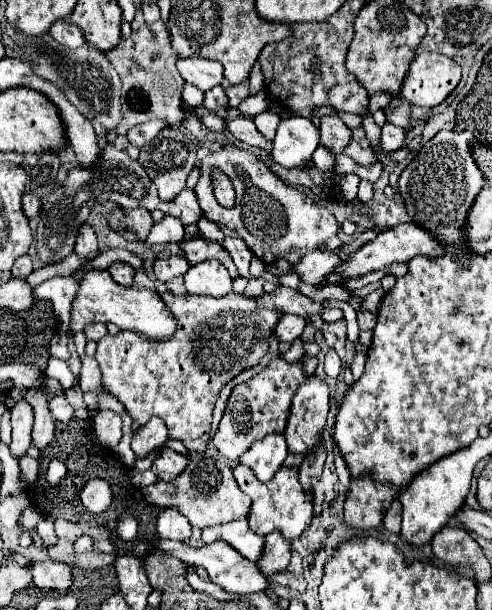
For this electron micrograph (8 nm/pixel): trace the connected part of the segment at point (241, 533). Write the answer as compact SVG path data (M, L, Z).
M247 517L237 519L237 521L229 521L217 527L207 527L203 529L203 541L211 543L211 541L227 541L231 547L235 547L245 559L249 561L257 561L261 551L263 551L263 543L265 539L259 535L253 535L253 531L247 525Z

